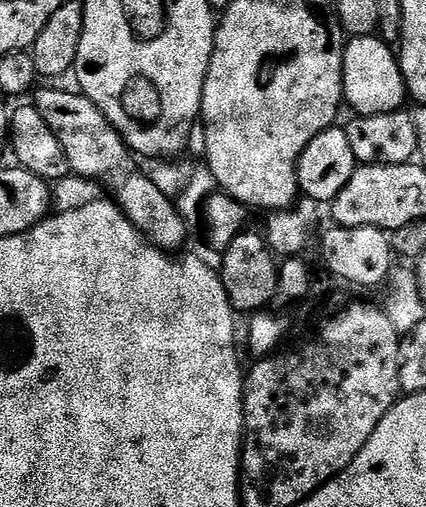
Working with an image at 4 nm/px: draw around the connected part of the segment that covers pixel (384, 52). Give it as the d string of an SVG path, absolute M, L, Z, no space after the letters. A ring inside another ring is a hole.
M379 35L353 36L344 45L344 99L353 113L362 116L390 114L405 107L408 88L393 45Z

